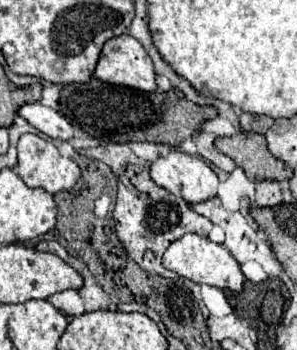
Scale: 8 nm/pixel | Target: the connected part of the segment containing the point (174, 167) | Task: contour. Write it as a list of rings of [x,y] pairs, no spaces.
[[[174,149],[152,163],[150,175],[160,187],[188,203],[202,203],[218,191],[218,177],[204,159]]]

